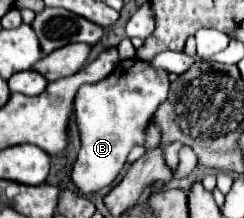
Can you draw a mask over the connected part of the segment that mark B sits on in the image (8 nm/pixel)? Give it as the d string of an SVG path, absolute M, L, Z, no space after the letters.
M128 59L120 61L118 67L94 85L82 85L74 99L76 123L80 131L80 153L72 169L72 181L82 193L96 193L120 175L126 163L126 155L134 143L144 143L144 131L158 109L168 97L168 73L150 67L146 61Z

